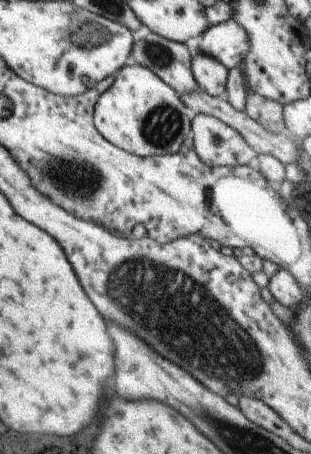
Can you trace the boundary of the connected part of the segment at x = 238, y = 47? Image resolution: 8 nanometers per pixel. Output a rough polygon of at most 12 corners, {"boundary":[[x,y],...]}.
{"boundary":[[231,17],[209,25],[197,52],[229,71],[249,52],[245,28]]}

